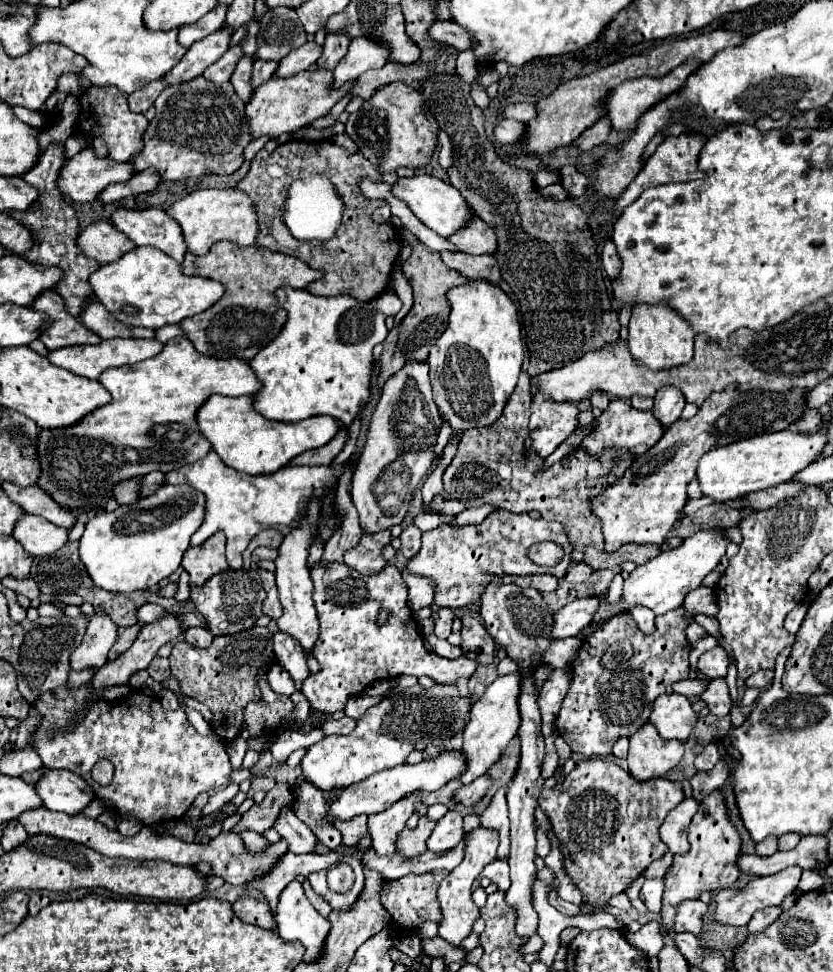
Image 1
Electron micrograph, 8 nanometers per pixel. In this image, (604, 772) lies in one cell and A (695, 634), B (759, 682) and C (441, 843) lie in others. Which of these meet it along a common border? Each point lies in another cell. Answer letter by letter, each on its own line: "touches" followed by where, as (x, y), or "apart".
A: apart
B: apart
C: apart

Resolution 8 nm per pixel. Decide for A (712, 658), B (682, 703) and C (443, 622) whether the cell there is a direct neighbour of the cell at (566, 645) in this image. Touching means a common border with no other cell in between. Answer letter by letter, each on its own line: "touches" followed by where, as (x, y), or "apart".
A: apart
B: apart
C: apart

